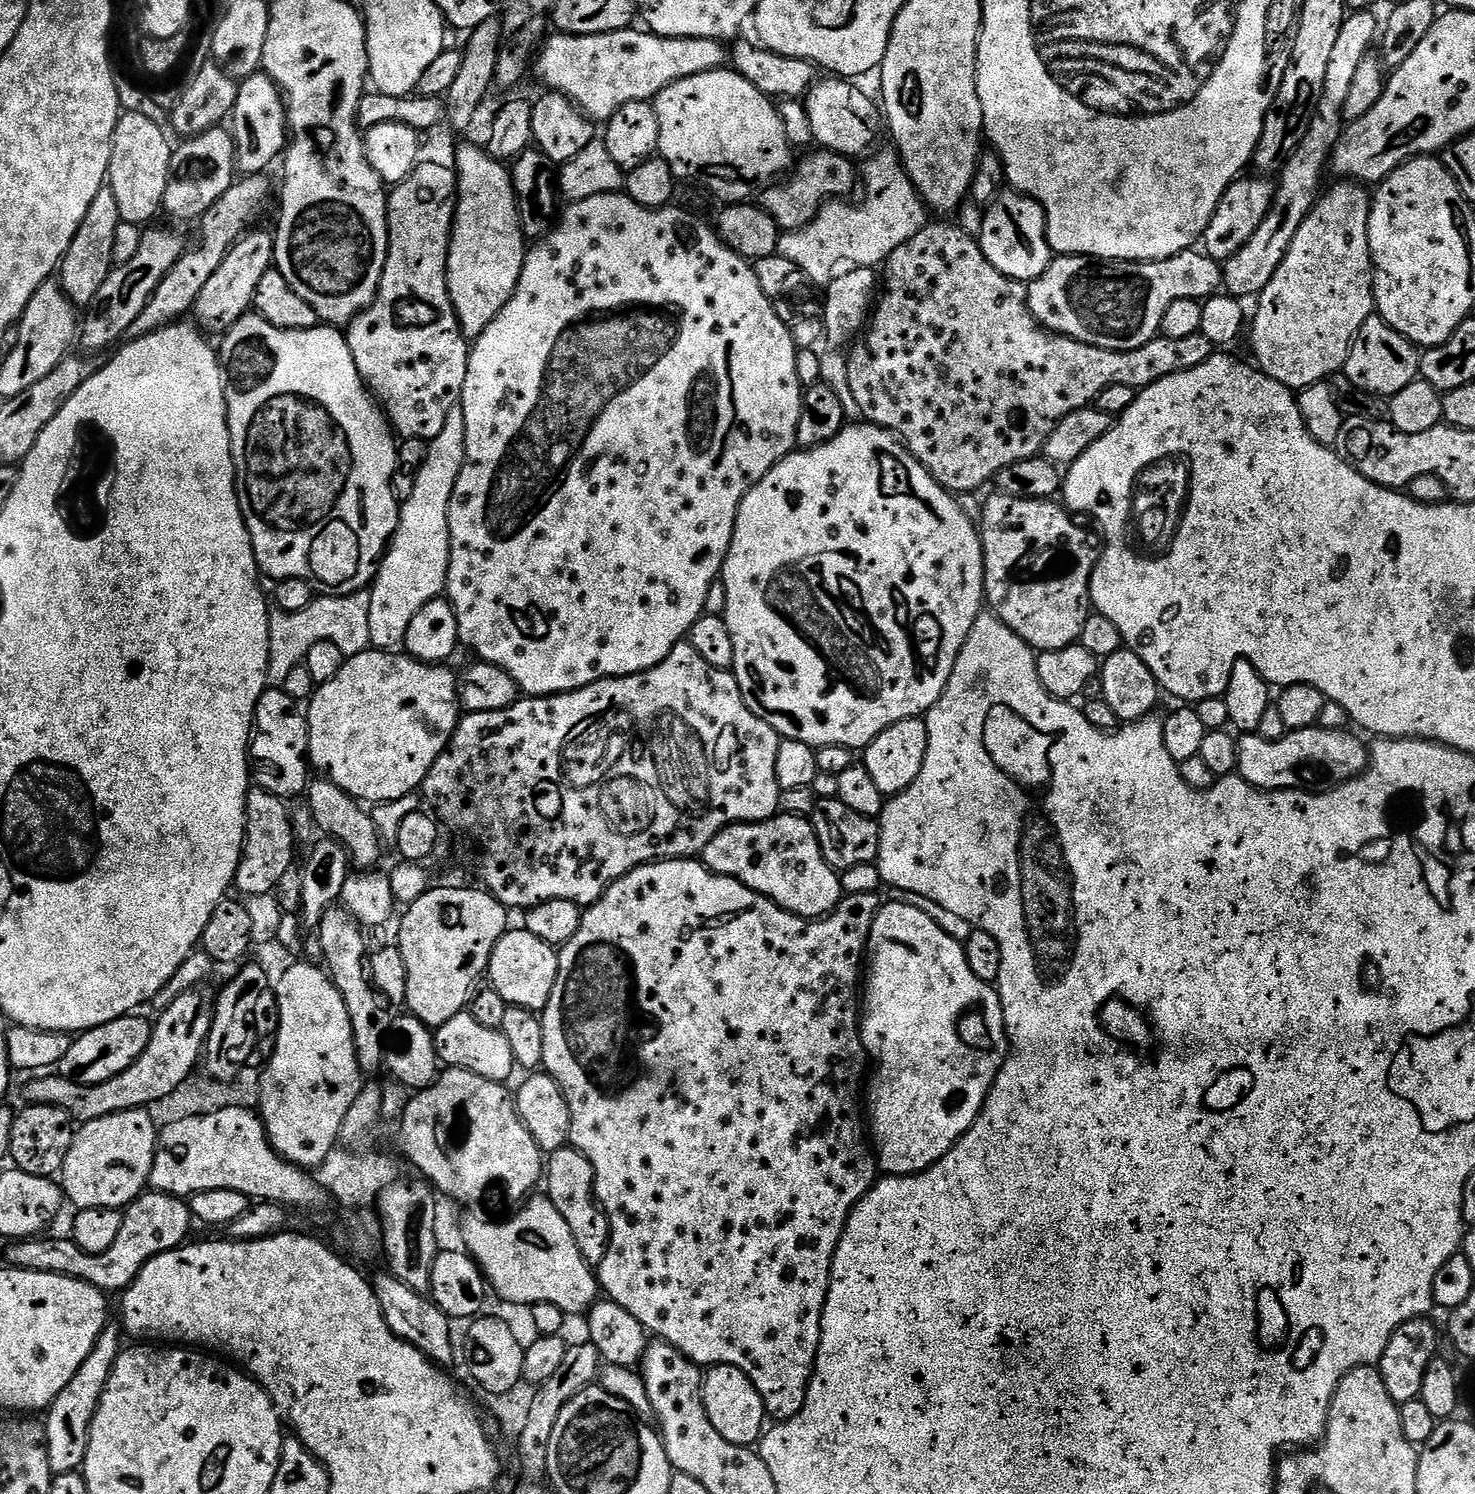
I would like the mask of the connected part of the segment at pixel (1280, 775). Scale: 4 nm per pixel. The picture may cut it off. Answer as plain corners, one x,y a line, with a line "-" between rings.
1317,726
1290,730
1281,740
1267,740
1258,734
1241,735
1236,745
1238,775
1246,783
1266,792
1283,792
1285,788
1324,790
1353,780
1368,768
1370,748
1350,733

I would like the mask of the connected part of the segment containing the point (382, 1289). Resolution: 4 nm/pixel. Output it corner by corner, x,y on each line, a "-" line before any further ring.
385,1274
374,1280
376,1297
380,1303
382,1314
386,1318
386,1326
399,1340
414,1346
434,1364
448,1366
452,1360
452,1328
453,1321
448,1319
438,1306
433,1304
427,1295
410,1290
397,1276

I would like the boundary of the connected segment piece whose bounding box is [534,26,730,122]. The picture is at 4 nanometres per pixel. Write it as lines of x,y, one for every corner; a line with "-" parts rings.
629,26
617,32
603,32
593,36
549,35
535,57
534,76
536,72
537,78
545,84
545,89
568,97
585,116
596,122
607,122
619,108
630,102
655,101
658,93
675,80
712,72
715,68
723,68
729,63
729,49
721,41
689,36
657,36
651,30
635,32
634,29
635,27

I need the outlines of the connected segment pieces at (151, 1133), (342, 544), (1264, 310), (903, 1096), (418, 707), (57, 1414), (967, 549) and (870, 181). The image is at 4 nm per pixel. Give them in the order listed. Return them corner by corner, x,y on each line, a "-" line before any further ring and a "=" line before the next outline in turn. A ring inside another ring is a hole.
135,1108
79,1125
66,1154
64,1169
58,1173
67,1203
73,1204
73,1209
124,1210
149,1187
158,1139
158,1124
152,1121
150,1113
=
249,314
241,316
235,326
223,333
222,340
224,345
219,345
218,355
231,381
228,385
228,429
236,467
236,493
252,539
256,565
265,577
272,576
273,581
302,578
316,586
321,584
325,593
334,596
349,596
365,591
375,580
380,561
392,542
396,527
400,525
401,501
396,500
392,493
392,475
398,472
398,440
388,417
370,395
364,379
358,374
358,366
354,366
347,335
336,326
282,330
278,326
270,326
270,322
266,322
259,314
=
1336,182
1332,189
1325,191
1320,199
1312,205
1310,214
1306,214
1306,222
1302,222
1298,234
1294,234
1294,242
1290,242
1290,250
1286,250
1286,258
1282,258
1282,266
1274,270
1274,278
1270,278
1270,286
1262,290
1258,297
1260,309
1250,316
1250,332
1252,328
1252,352
1256,355
1255,363
1260,371
1265,372
1270,378
1285,384
1287,388
1299,390
1308,388
1312,384
1319,384
1337,375
1343,369
1352,349
1354,338
1358,330
1362,330
1362,322
1376,312
1376,299
1372,289
1372,255
1370,254
1370,210
1372,209
1372,196
1369,189
1359,182
=
885,903
881,907
880,913
874,918
874,926
870,930
870,938
868,939
868,946
866,949
866,976
868,972
868,989
865,990
864,996
862,992
862,1019
860,1020
860,1041
864,1043
864,1050
869,1061
876,1063
876,1069
871,1069
870,1080
872,1076
872,1085
867,1085
866,1100
872,1103
872,1124
870,1120
870,1140
874,1145
874,1155
878,1161
878,1168
881,1173
890,1176
917,1176
920,1172
926,1171
930,1166
934,1166
934,1162
938,1162
947,1154
951,1148
958,1143
966,1134
966,1130
970,1130
974,1126
974,1122
978,1118
978,1114
982,1110
982,1106
986,1102
988,1092
992,1088
994,1078
999,1074
1000,1067
1004,1065
1004,1057
1008,1055
1010,1047
1008,1043
1008,1031
1004,1025
1004,1015
1002,1014
1002,1002
1000,1001
1000,994
995,987
986,982
982,982
982,978
974,978
974,970
970,970
970,962
966,962
966,954
964,953
963,943
958,939
955,940
938,921
932,916
927,916
920,908
915,908
912,904
888,904
=
369,650
360,652
357,656
349,656
345,659
342,670
334,674
330,682
319,685
312,693
312,699
307,701
306,715
308,718
308,759
311,767
316,768
317,773
323,774
332,783
337,784
343,792
355,798
357,801
372,800
373,805
383,804
385,800
397,800
403,796
413,795
423,785
426,774
430,774
430,766
449,748
452,743
452,736
456,733
457,726
460,725
462,709
460,699
456,693
457,673
451,672
448,666
439,664
423,664
420,660
415,660
412,656
401,654
392,650
=
115,1326
105,1328
103,1334
96,1339
95,1350
88,1355
86,1362
82,1362
78,1374
70,1378
70,1386
66,1386
66,1390
62,1390
58,1398
54,1398
52,1407
47,1409
48,1420
43,1421
43,1426
48,1439
48,1457
53,1477
65,1476
83,1469
86,1450
90,1442
92,1419
106,1390
106,1382
110,1378
112,1368
122,1351
122,1343
120,1344
122,1332
119,1327
116,1328
=
867,422
849,423
838,435
830,438
830,442
819,444
817,448
805,448
789,452
753,488
745,492
744,500
741,502
740,509
736,515
736,525
734,526
732,541
724,559
722,579
726,586
726,606
724,607
723,618
726,626
730,626
730,639
734,641
734,662
732,663
731,671
734,673
738,686
742,690
742,698
746,702
746,706
755,716
765,720
783,739
806,742
815,749
825,748
826,746
842,746
843,748
853,750
863,750
868,747
868,743
874,738
878,738
878,734
882,734
882,730
886,730
903,720
914,720
927,714
946,690
946,682
954,670
954,662
958,658
958,654
962,650
962,646
966,642
966,638
970,634
974,622
982,615
982,609
986,604
984,599
984,547
980,544
980,533
977,525
974,523
973,517
967,516
960,508
959,499
949,492
948,489
943,488
910,455
904,446
903,440
897,438
888,429
879,428
877,424
=
892,150
879,152
862,168
862,188
865,192
860,205
848,204
852,202
837,198
825,204
805,228
781,235
777,253
782,258
790,258
790,262
798,262
811,283
813,280
816,284
827,286
835,279
850,274
852,269
875,269
883,265
890,254
902,246
902,242
910,242
910,238
914,238
914,234
929,223
929,209
916,193
897,153

